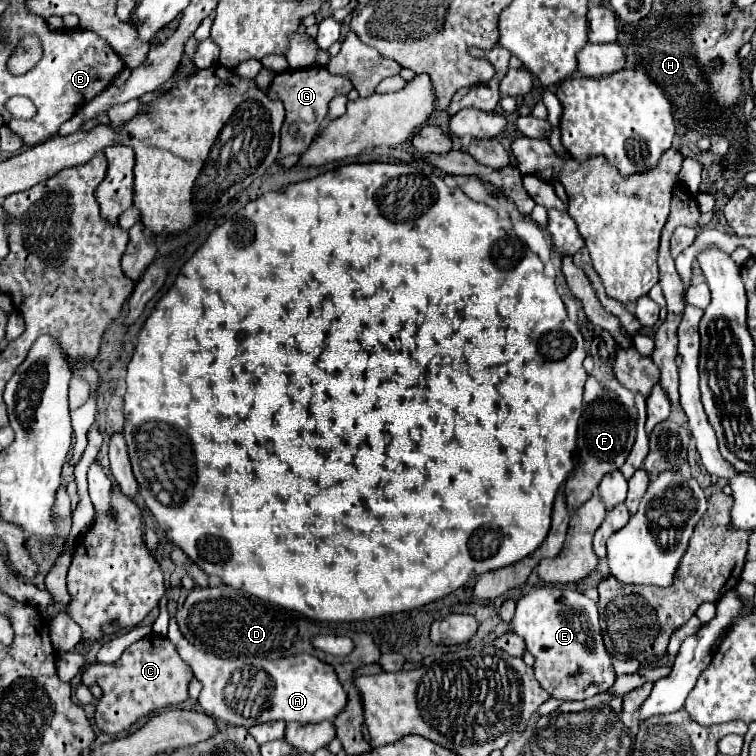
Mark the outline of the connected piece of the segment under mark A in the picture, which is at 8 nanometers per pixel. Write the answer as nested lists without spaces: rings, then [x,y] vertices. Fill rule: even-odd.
[[[173,617],[169,620],[166,637],[175,644],[179,656],[183,656],[183,660],[189,664],[193,676],[203,684],[203,690],[199,694],[199,706],[205,710],[207,716],[219,722],[245,728],[275,720],[301,724],[317,724],[323,720],[333,722],[347,704],[347,692],[337,680],[333,668],[311,654],[289,656],[281,660],[221,660],[213,654],[201,652],[201,648],[197,646],[191,646],[181,634]]]

